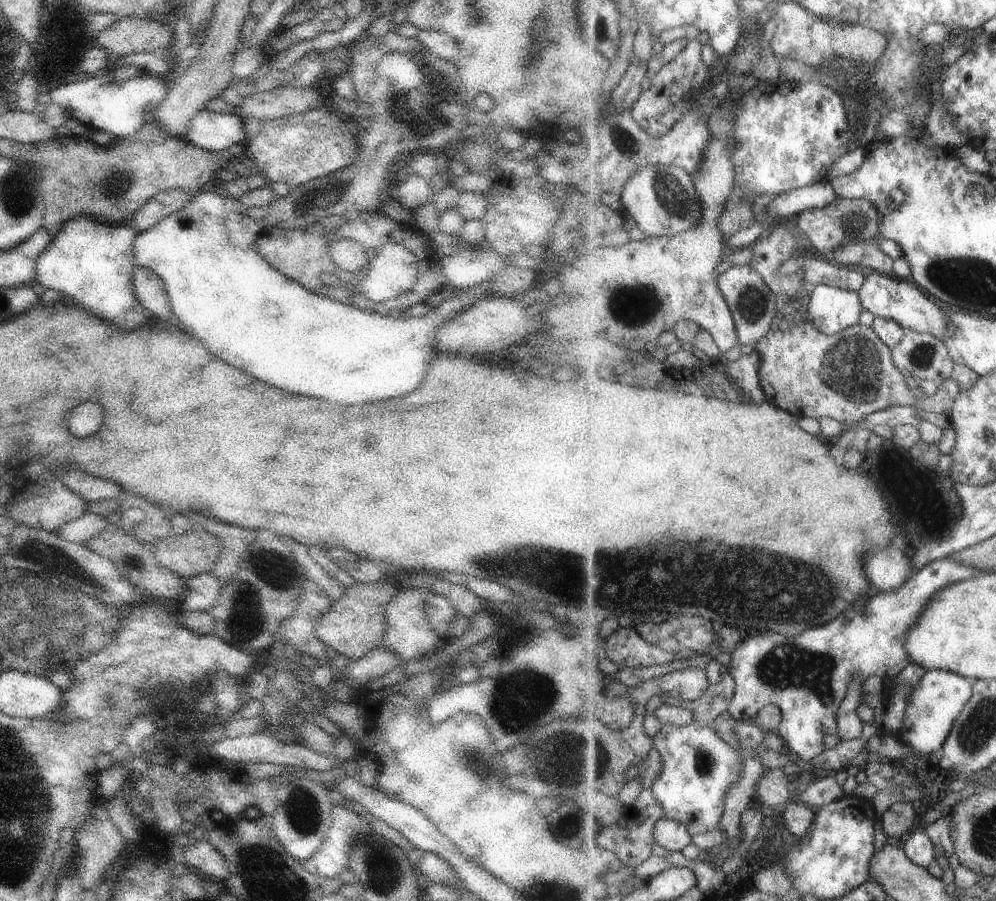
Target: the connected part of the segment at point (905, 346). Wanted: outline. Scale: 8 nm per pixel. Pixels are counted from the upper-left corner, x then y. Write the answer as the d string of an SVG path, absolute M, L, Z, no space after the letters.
M909 330L908 333L892 348L896 367L906 376L908 385L916 397L934 395L947 379L951 379L956 362L953 360L943 339L931 333L920 333Z

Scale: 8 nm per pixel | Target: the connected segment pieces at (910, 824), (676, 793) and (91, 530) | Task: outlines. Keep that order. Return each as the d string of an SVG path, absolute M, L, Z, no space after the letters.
M903 800L891 805L891 808L879 820L888 837L899 839L915 828L917 812L911 802Z
M665 723L655 733L655 748L660 753L663 772L653 782L651 789L663 805L666 816L685 823L691 834L706 834L715 830L725 814L725 800L730 788L737 783L742 765L741 750L729 746L711 725L676 725Z
M85 511L79 518L67 521L56 528L55 534L63 540L87 545L105 528L105 524L107 524L107 518L101 518L101 516Z

